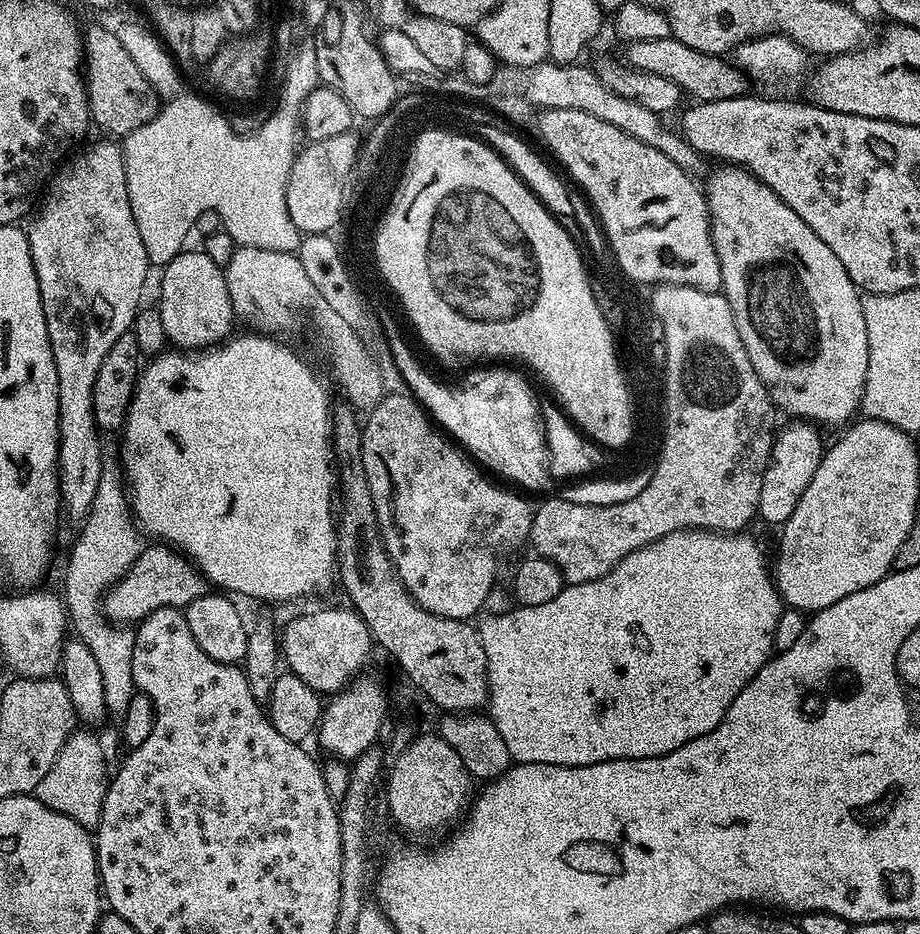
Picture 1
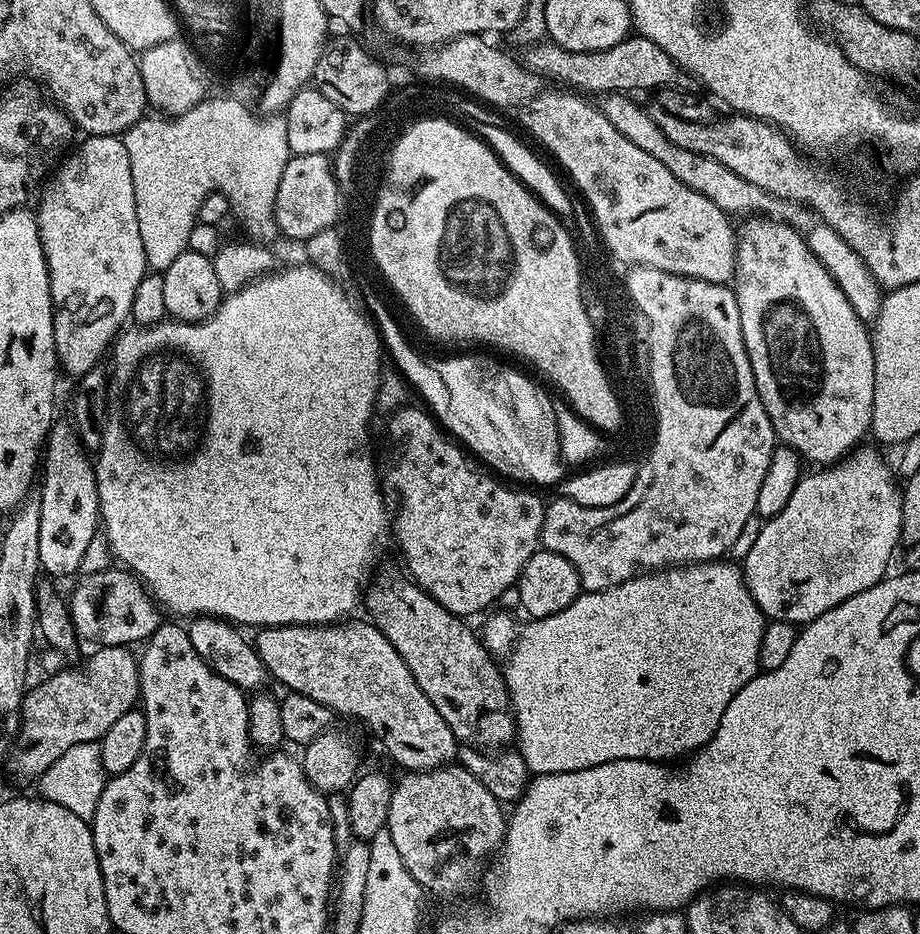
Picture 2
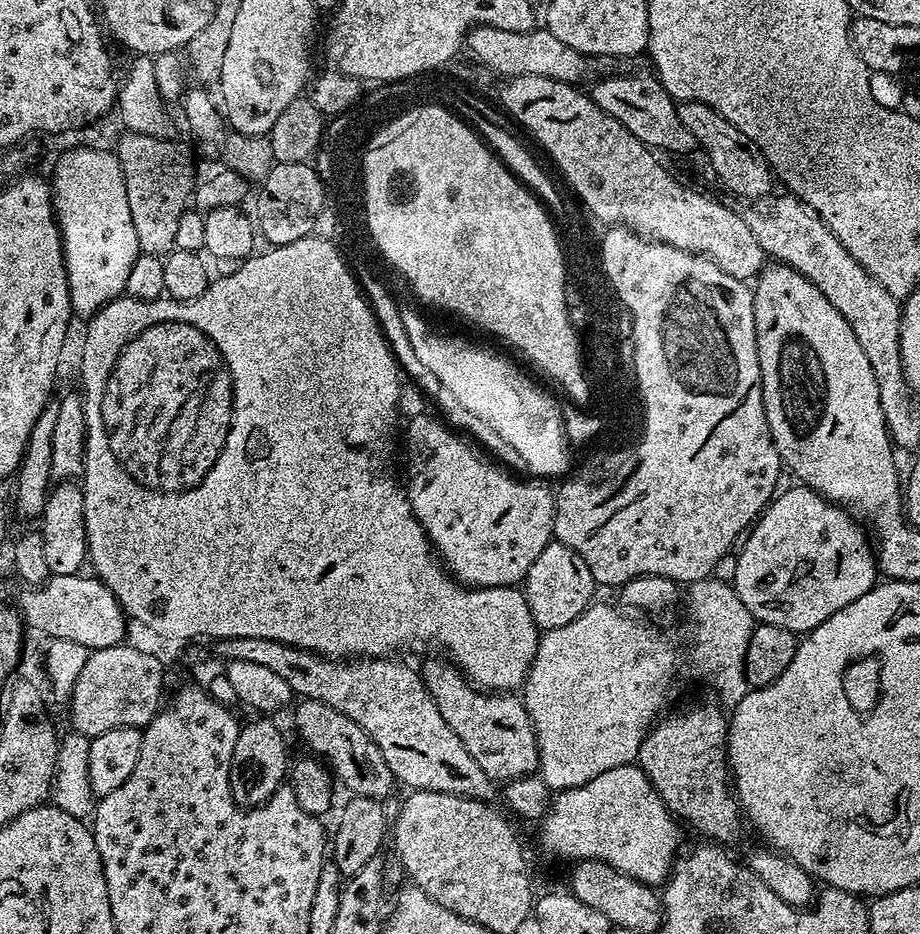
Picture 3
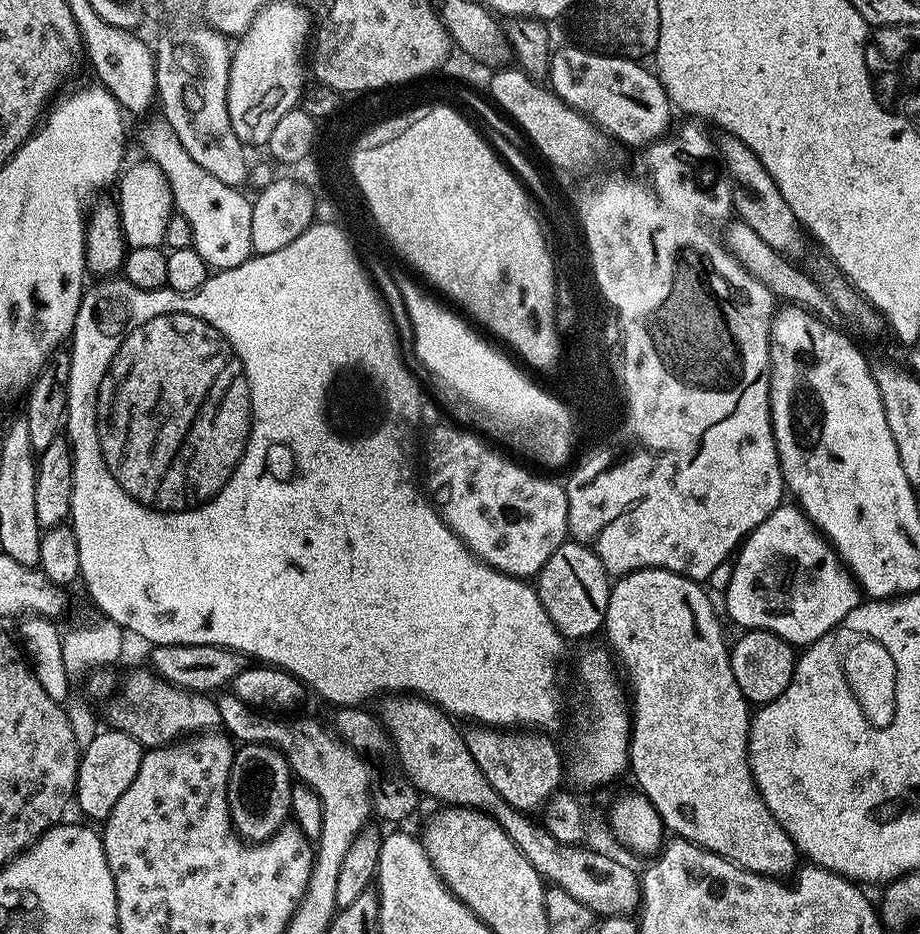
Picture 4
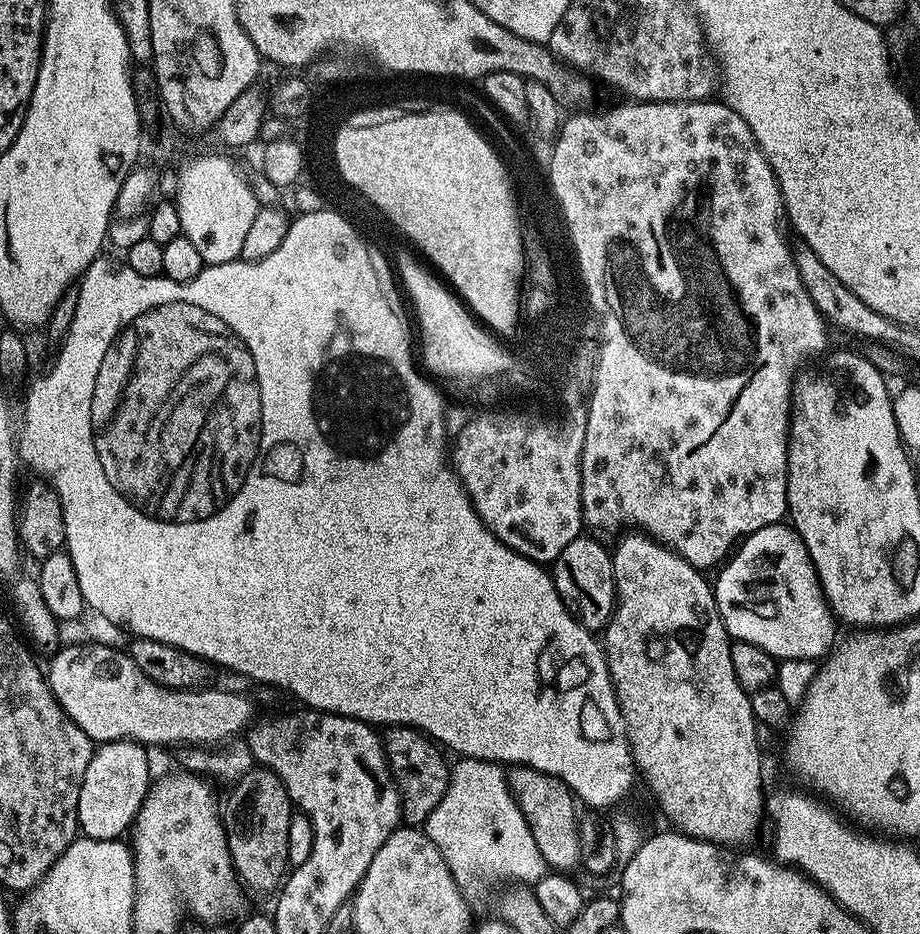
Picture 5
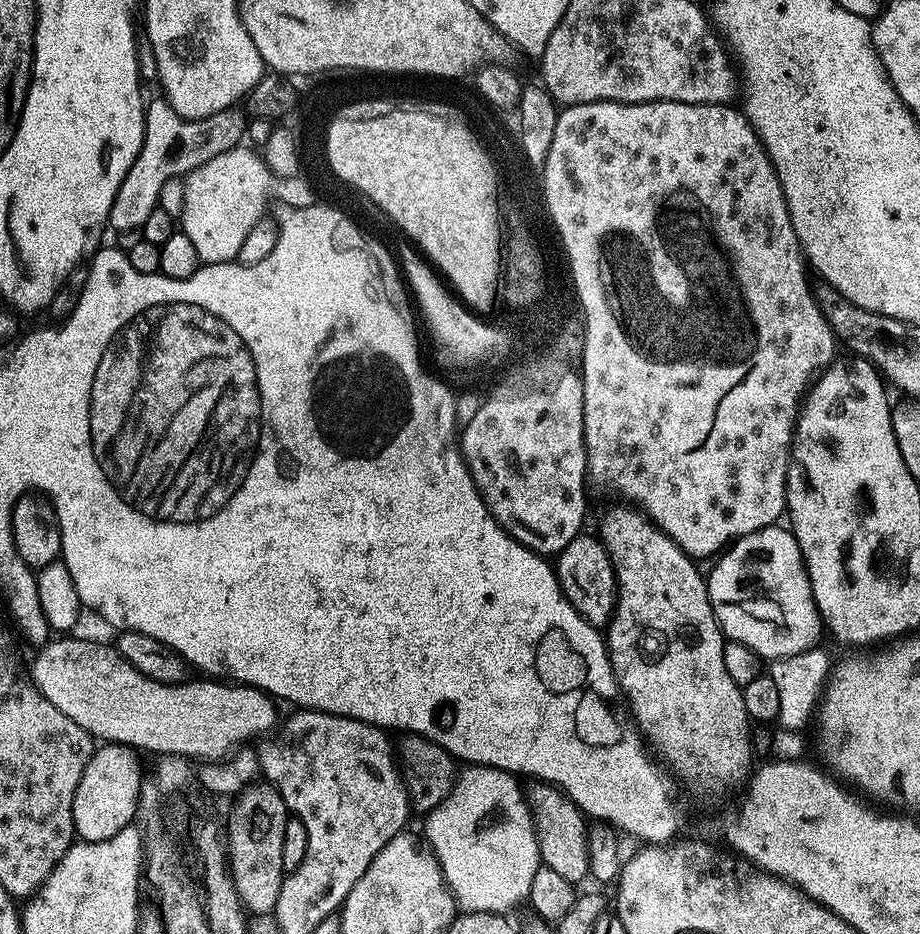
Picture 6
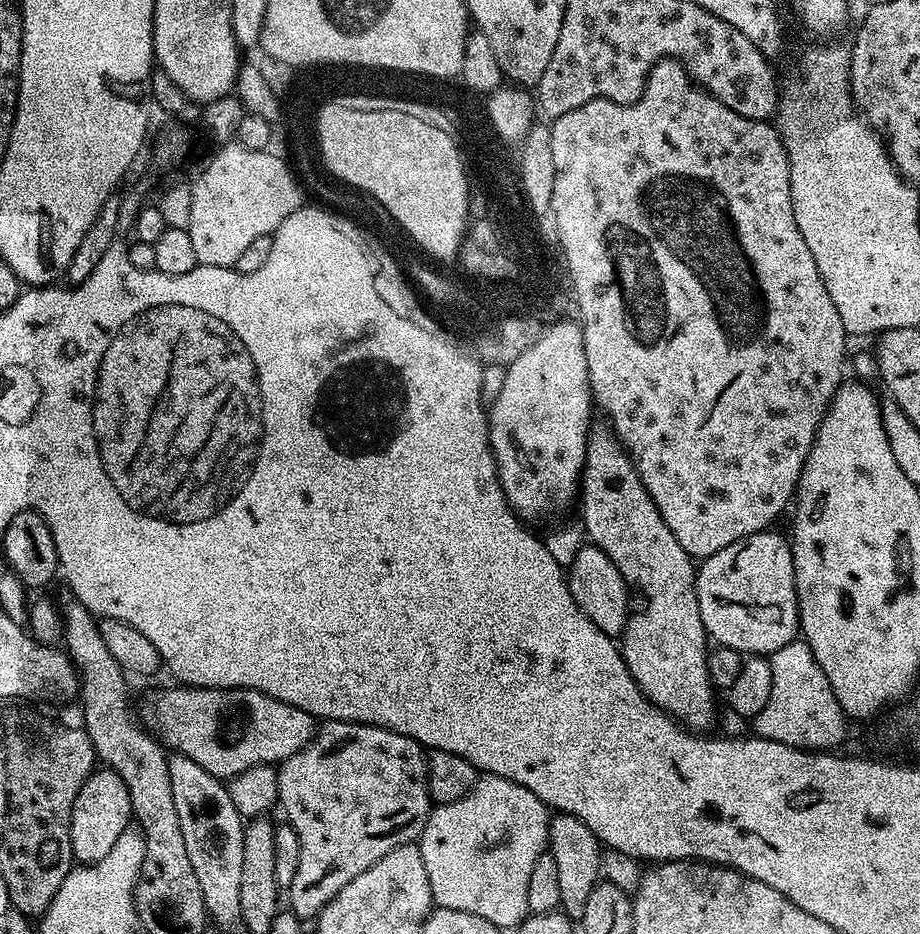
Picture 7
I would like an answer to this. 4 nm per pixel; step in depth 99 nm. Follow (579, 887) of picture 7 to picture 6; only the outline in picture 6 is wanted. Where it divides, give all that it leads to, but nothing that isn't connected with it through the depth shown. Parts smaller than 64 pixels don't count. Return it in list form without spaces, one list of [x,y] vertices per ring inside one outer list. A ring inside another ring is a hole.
[[[536,782],[527,789],[528,809],[536,827],[538,850],[543,867],[556,871],[566,882],[580,886],[589,879],[590,854],[588,853],[589,821],[565,792],[543,782]]]

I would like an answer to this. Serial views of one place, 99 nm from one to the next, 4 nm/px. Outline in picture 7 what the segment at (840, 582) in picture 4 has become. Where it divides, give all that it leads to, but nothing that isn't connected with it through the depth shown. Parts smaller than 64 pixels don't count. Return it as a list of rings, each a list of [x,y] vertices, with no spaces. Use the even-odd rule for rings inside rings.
[[[776,530],[755,532],[712,556],[703,557],[702,570],[696,574],[696,593],[704,628],[719,647],[733,648],[741,654],[767,657],[797,639],[800,632],[800,601],[796,598],[792,546]]]

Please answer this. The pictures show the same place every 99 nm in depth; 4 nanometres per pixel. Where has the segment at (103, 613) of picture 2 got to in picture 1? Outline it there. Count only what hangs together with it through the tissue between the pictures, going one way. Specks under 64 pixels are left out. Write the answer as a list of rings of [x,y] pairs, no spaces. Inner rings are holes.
[[[156,542],[151,546],[153,548],[145,547],[134,562],[134,566],[130,566],[126,575],[113,588],[108,589],[102,607],[109,621],[121,626],[132,626],[145,620],[154,610],[163,608],[183,610],[187,604],[194,602],[194,598],[209,595],[210,585],[204,579],[204,575],[196,569],[195,564],[189,562],[167,543]]]

